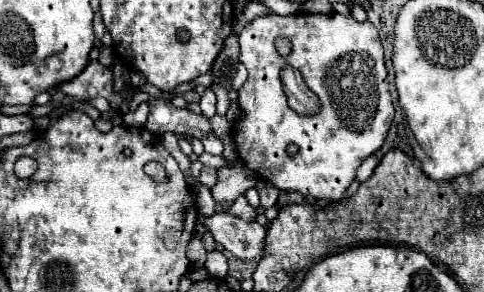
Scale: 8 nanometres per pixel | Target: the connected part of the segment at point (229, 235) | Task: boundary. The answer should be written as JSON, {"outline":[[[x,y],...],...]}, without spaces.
{"outline":[[[226,211],[214,213],[204,223],[210,227],[214,241],[218,241],[236,259],[254,261],[264,255],[268,233],[266,225],[260,225],[258,221],[244,221]]]}

